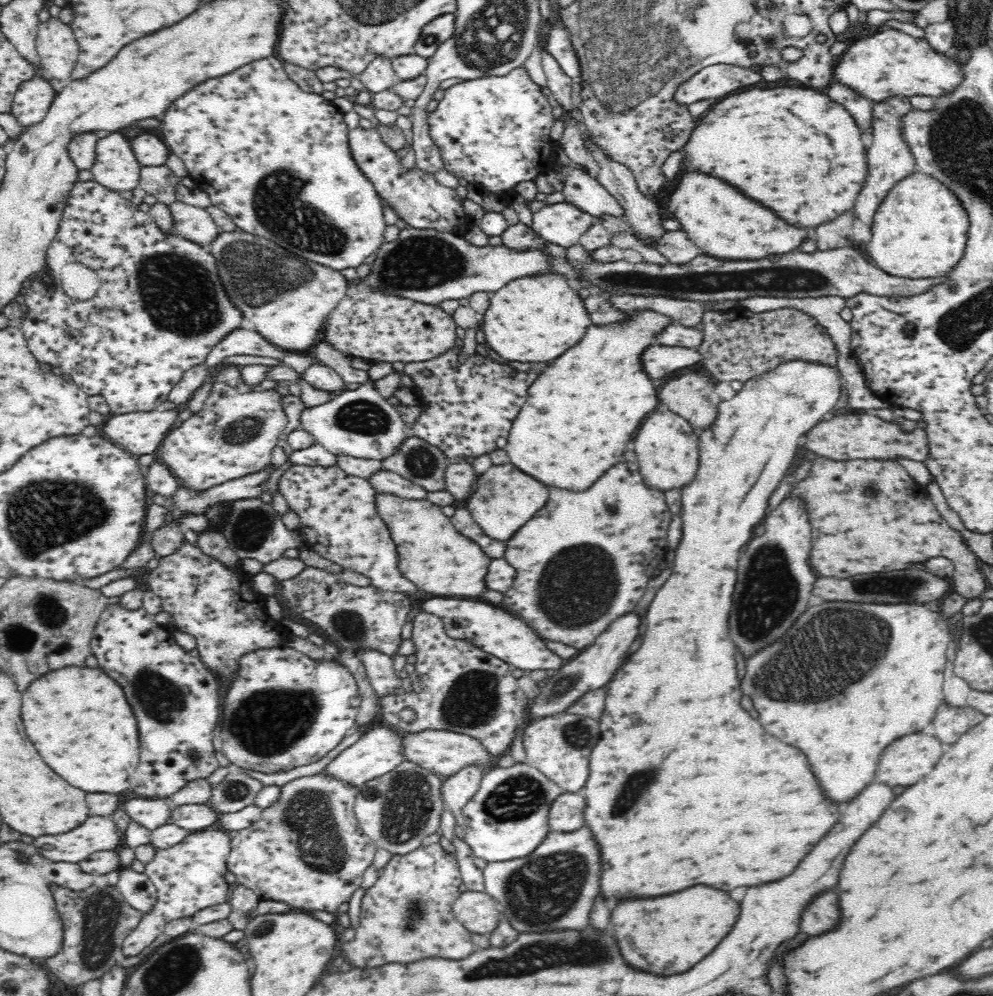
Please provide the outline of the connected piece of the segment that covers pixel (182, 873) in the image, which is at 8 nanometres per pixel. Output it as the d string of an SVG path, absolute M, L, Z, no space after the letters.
M202 830L200 832L190 832L186 838L168 848L155 848L155 857L145 866L145 873L157 888L157 898L154 908L143 914L138 922L138 926L124 938L122 951L126 956L136 956L144 948L150 946L154 940L163 936L163 925L177 918L188 918L196 914L199 910L222 904L228 900L228 882L224 877L226 874L226 860L230 852L230 835L220 830Z

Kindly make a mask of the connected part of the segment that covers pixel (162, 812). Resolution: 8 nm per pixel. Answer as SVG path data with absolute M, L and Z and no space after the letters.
M134 798L120 806L130 819L151 831L171 822L170 808L163 799Z

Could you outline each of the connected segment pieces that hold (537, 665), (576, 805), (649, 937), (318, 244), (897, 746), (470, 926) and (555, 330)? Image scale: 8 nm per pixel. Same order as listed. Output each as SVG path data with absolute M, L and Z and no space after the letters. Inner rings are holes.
M430 598L422 604L422 610L442 617L444 629L454 639L472 641L477 648L509 665L522 670L557 670L562 668L564 660L547 648L544 640L524 624L520 618L514 618L502 610L492 608L490 604L474 600L456 600L456 598ZM510 660L510 662L508 662Z
M563 793L558 796L548 812L549 830L554 832L574 832L584 827L585 798L575 793Z
M698 884L694 888L686 888L682 892L666 894L666 896L656 896L656 898L626 898L616 904L612 910L612 932L614 938L620 944L624 960L644 972L654 972L662 976L664 968L670 966L672 972L684 972L692 964L696 964L700 958L704 958L716 944L726 938L726 934L732 930L740 916L740 904L730 898L728 892Z
M276 55L246 64L230 75L206 80L196 88L192 88L192 92L188 92L186 96L178 98L162 118L160 138L166 143L170 152L186 165L189 177L197 184L197 188L208 193L213 204L230 215L238 230L272 240L294 255L304 256L312 262L318 262L337 271L356 268L360 264L370 262L385 242L384 229L387 225L382 213L384 210L382 198L379 197L374 185L366 179L366 175L358 169L353 159L349 147L349 129L344 123L344 114L322 95L302 92L302 89L286 75L284 63Z
M924 732L904 736L890 744L878 764L876 782L888 786L910 786L916 784L938 764L942 756L942 744Z
M470 890L456 898L453 913L456 920L474 934L491 934L498 926L501 915L492 896Z
M550 272L550 274L536 274L536 276L522 276L506 286L502 286L498 292L489 293L490 304L483 315L483 332L485 340L490 348L499 354L507 363L514 362L548 362L558 356L562 356L568 348L578 344L590 326L588 311L583 300L578 296L577 290L570 288L570 284L562 275Z

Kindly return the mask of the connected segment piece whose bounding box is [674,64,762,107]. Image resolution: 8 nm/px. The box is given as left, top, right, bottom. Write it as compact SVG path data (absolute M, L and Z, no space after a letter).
M730 64L711 65L680 84L674 92L674 101L688 107L700 100L722 98L738 88L758 84L760 80L762 76L748 68Z

